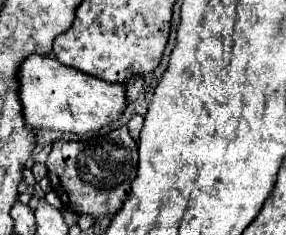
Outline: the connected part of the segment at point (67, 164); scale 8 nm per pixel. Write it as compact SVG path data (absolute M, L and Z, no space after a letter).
M122 126L102 138L84 142L56 140L46 158L48 178L52 190L62 204L76 214L92 214L94 218L104 214L116 214L130 192L130 184L138 170L138 146L132 142L128 128Z

